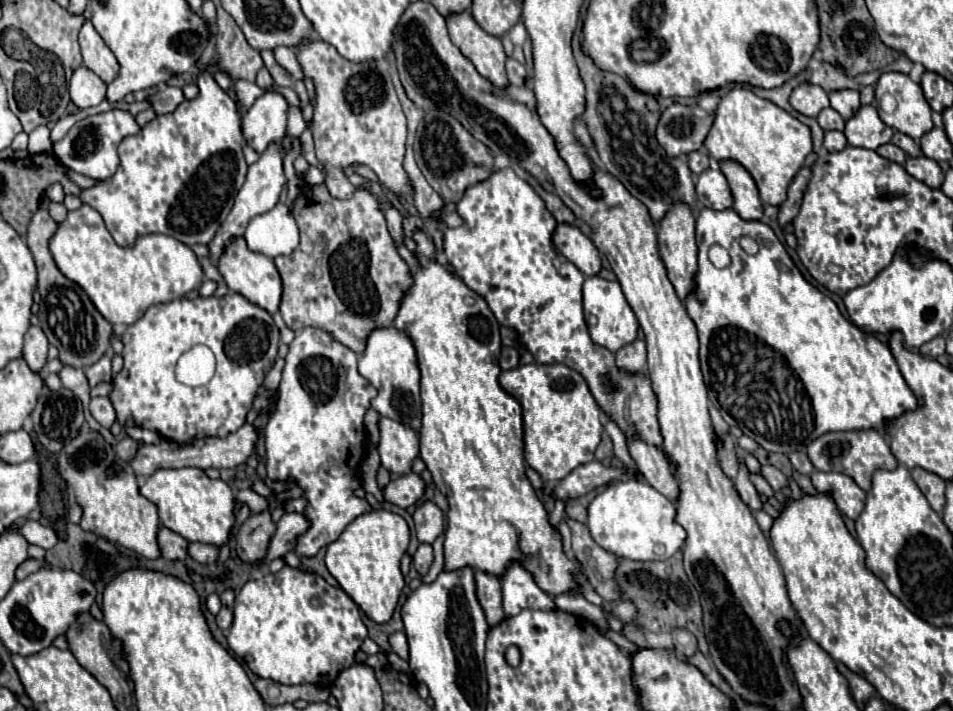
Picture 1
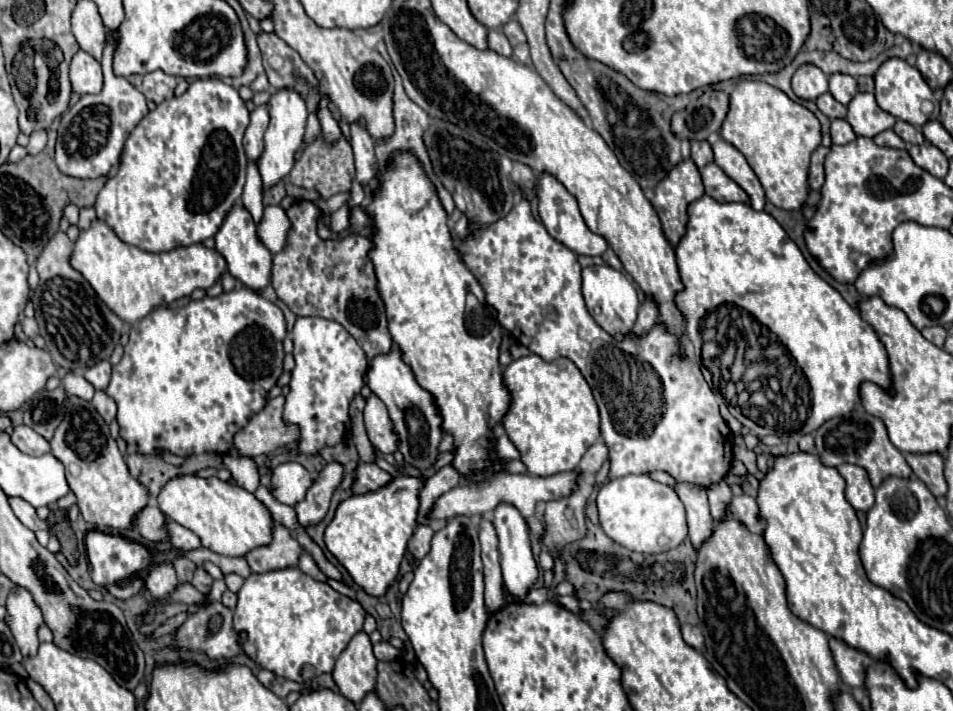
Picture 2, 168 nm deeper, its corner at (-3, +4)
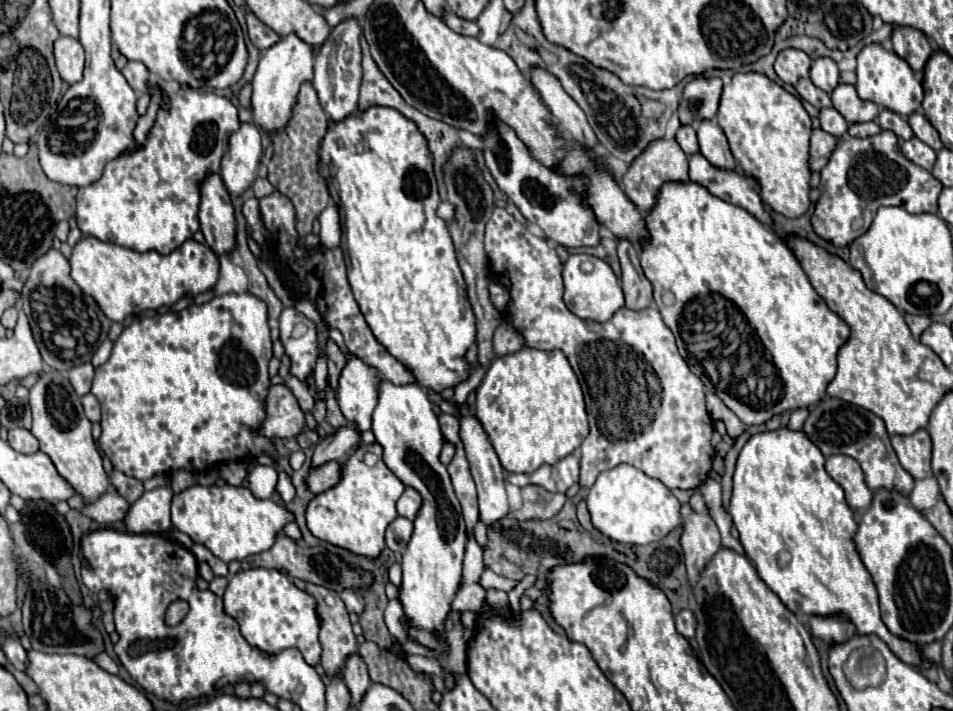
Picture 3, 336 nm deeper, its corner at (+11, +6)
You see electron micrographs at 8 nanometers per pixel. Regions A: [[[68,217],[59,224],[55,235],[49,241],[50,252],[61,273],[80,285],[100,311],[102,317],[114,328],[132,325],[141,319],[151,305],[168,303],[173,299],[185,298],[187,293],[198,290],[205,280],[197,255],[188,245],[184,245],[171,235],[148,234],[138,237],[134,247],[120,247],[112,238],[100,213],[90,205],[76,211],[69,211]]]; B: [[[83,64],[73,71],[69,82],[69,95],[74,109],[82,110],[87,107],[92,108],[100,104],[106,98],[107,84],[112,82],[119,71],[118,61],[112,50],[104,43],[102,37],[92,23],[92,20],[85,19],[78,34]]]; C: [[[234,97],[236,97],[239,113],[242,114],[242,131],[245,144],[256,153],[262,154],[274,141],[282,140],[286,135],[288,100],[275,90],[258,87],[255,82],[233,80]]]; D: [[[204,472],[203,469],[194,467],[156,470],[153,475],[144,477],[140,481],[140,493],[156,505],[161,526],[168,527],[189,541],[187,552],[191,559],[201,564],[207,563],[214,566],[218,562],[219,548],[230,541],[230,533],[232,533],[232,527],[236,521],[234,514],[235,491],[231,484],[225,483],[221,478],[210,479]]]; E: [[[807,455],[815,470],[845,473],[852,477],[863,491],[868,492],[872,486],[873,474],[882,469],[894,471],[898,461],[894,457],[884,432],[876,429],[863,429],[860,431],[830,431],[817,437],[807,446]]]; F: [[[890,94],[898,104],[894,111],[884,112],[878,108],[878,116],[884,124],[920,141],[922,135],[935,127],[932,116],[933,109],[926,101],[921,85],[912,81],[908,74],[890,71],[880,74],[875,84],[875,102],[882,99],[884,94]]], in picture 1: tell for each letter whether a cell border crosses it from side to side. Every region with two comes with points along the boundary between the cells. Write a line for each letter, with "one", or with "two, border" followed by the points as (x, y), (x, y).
A: one
B: two, border (82, 64), (93, 70), (107, 83)
C: two, border (267, 90), (254, 102), (242, 114)
D: two, border (189, 542), (204, 542), (206, 544), (213, 544), (218, 548)
E: one
F: one

